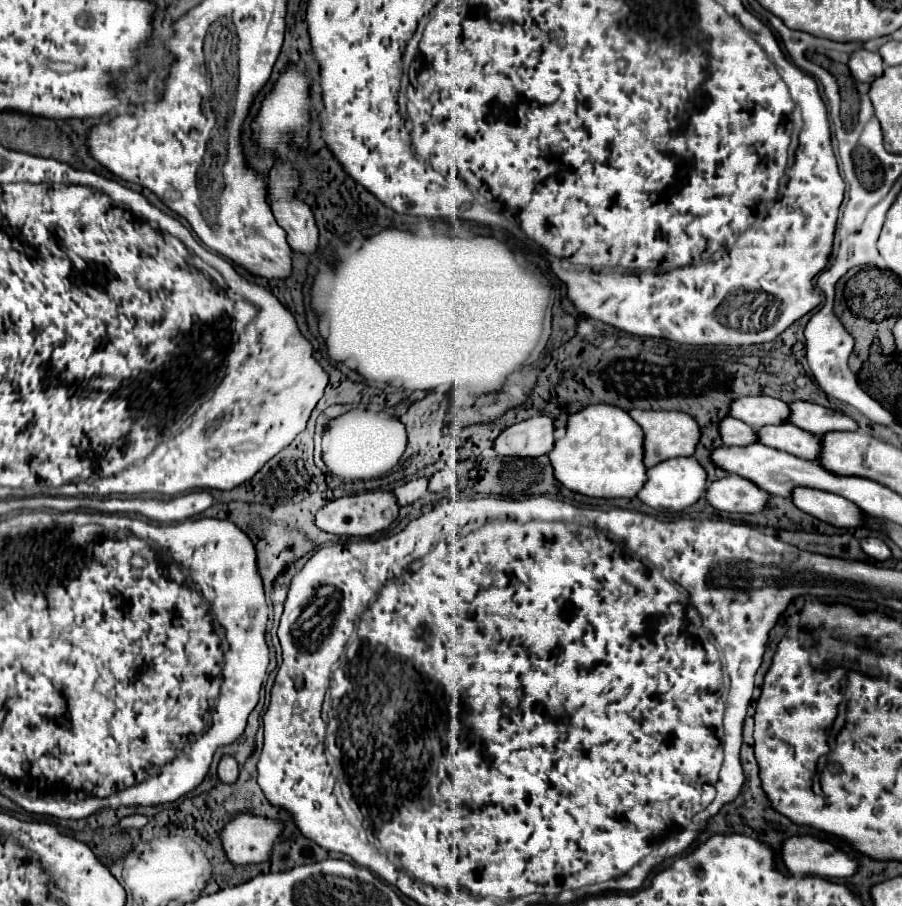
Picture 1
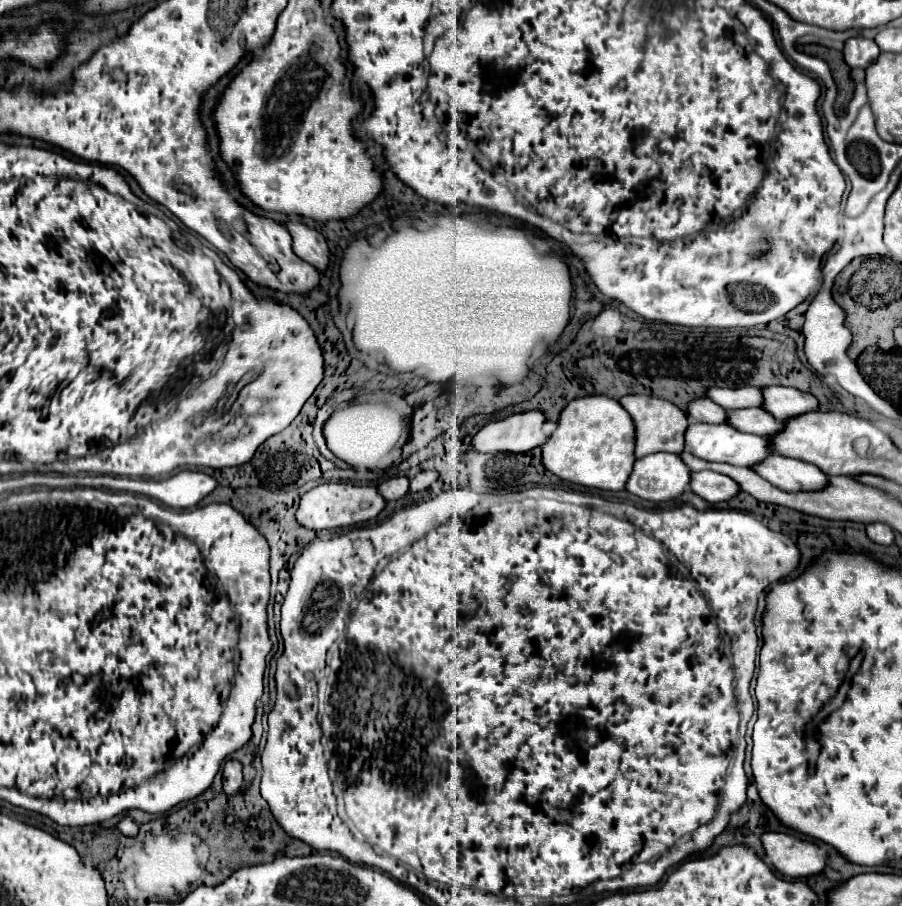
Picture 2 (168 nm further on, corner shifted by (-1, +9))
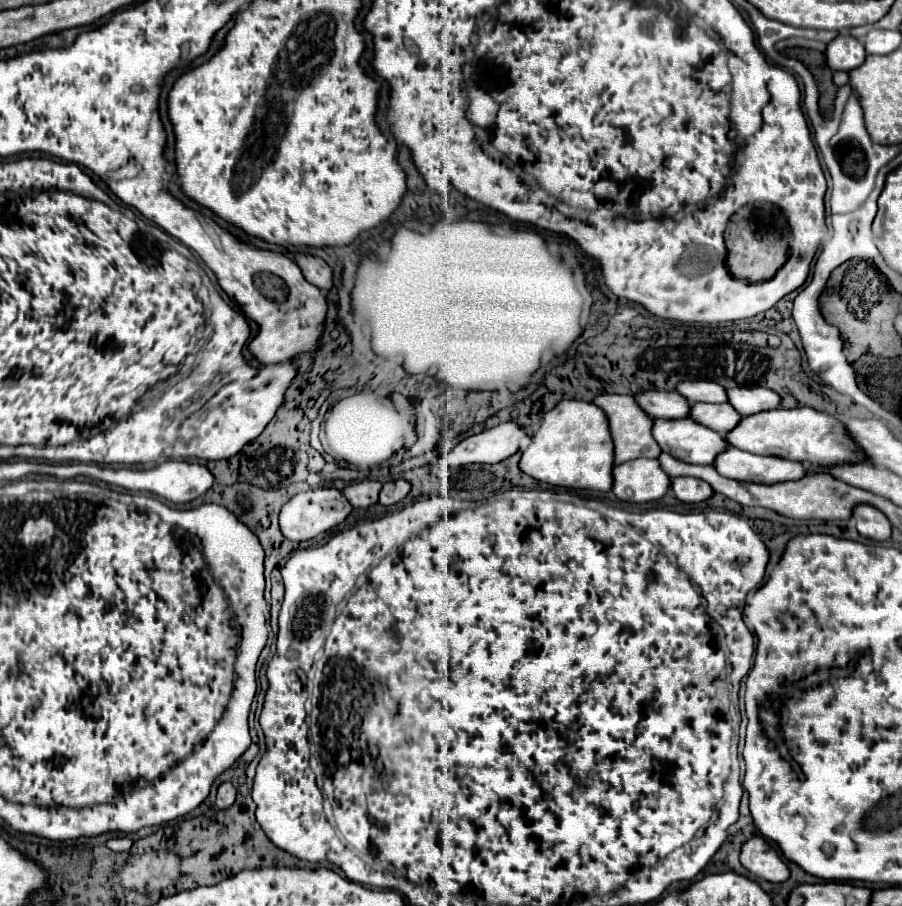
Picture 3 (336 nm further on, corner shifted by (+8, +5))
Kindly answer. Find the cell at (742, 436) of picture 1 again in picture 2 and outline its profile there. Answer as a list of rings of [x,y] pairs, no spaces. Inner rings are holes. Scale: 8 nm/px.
[[[702,397],[688,405],[688,419],[692,423],[728,423],[728,413],[708,397]]]

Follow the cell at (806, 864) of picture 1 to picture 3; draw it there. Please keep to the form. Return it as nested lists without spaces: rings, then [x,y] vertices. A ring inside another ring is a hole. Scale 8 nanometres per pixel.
[[[751,837],[749,841],[745,841],[739,853],[739,861],[753,877],[771,883],[781,883],[789,877],[787,865],[777,855],[777,851],[765,843],[763,837]]]

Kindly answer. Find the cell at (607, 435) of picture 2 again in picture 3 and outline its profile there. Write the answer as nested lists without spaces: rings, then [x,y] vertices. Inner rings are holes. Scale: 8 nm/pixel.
[[[563,399],[543,415],[539,431],[523,451],[519,469],[529,477],[567,489],[609,491],[611,477],[611,435],[607,435],[607,417],[599,407],[585,401]]]

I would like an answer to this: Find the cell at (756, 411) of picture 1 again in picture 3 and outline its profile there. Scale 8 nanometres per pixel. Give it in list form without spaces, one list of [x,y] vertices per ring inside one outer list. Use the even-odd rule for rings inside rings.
[[[681,381],[675,387],[689,403],[705,401],[705,403],[725,403],[725,389],[713,381]]]

